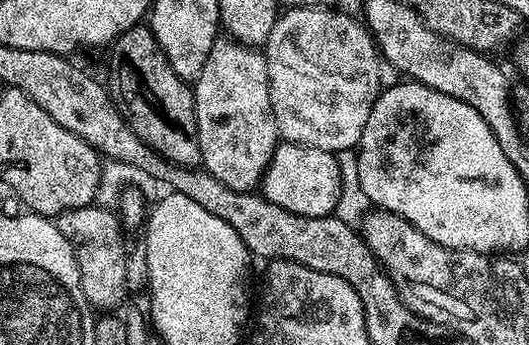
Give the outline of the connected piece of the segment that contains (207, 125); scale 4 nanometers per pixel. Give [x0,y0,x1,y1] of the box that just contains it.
[192,36,280,191]

